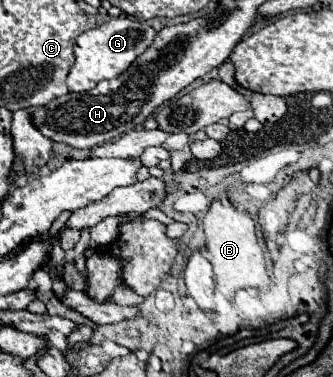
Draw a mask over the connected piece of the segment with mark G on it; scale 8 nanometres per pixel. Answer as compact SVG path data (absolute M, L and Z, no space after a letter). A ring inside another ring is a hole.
M119 16L111 18L105 24L83 32L75 40L75 64L67 76L67 86L71 92L87 92L97 82L117 78L123 74L155 40L157 32L145 20L137 20L133 16Z

